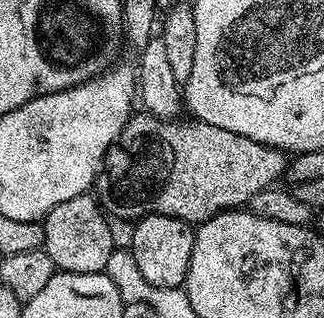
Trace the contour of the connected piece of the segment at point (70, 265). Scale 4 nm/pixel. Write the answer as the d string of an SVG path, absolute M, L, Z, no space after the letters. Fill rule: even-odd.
M89 193L72 196L72 200L64 200L64 204L56 204L56 208L48 212L42 227L44 249L48 256L52 256L59 271L67 270L81 274L103 273L108 264L108 256L112 256L116 248L112 240L110 218L102 209L97 197Z

